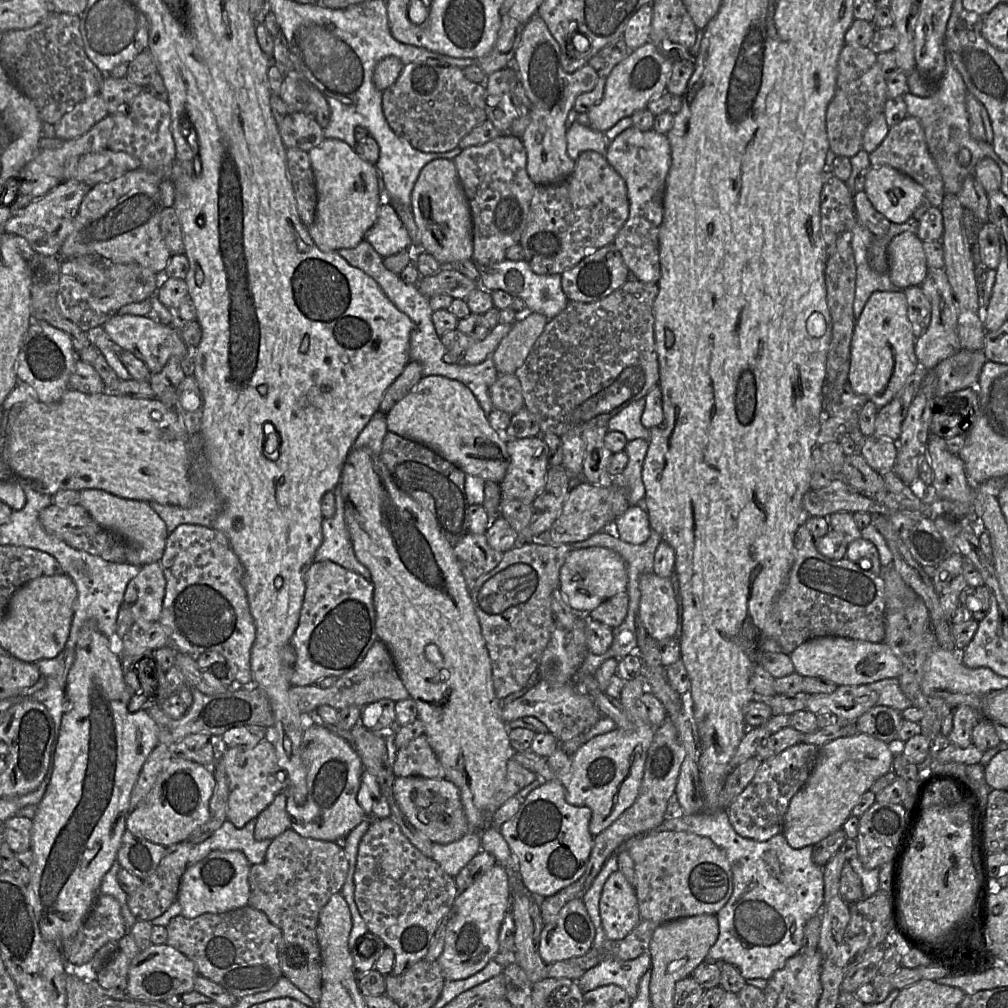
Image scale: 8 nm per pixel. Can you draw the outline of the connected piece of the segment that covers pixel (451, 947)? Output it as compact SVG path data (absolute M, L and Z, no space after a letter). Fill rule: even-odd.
M497 863L457 895L446 926L443 950L436 960L445 981L468 978L494 959L499 951L499 930L509 908L510 878Z

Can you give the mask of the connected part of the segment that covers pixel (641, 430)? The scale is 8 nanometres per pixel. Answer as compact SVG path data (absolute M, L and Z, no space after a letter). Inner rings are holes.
M645 397L631 402L609 419L607 423L608 429L624 433L628 441L645 439L650 443L650 430L645 428L641 422L645 405Z

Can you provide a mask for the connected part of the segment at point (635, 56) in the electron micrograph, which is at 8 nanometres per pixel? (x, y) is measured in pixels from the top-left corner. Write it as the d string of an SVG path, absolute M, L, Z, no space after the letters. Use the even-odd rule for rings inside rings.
M651 41L631 50L630 54L607 76L602 99L587 111L590 126L605 133L620 119L648 108L648 103L652 99L665 92L672 64L673 62L662 55Z

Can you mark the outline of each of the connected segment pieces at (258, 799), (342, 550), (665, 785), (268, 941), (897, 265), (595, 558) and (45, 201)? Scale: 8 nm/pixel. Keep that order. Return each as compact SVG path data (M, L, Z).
M263 740L254 747L236 746L220 751L218 761L225 769L228 780L228 801L226 820L236 828L244 827L268 807L276 795L283 792L288 785L286 771L278 764L272 743Z
M338 487L333 490L335 496L336 510L332 517L324 518L322 521L322 543L317 549L314 562L321 561L331 561L334 562L352 572L355 572L361 575L366 580L372 581L372 575L369 570L361 564L357 559L354 548L351 542L351 538L346 527L345 518L344 518L344 500L341 494L341 491Z
M670 719L655 728L654 737L648 750L644 774L639 794L634 803L626 809L615 822L602 833L595 836L594 844L586 868L581 877L551 896L544 897L539 903L544 924L552 922L560 910L571 900L582 898L599 874L606 860L630 839L645 835L656 829L673 811L675 788L685 750L679 741L675 725Z
M250 905L223 913L207 913L191 919L178 915L169 921L166 929L166 944L191 960L199 975L220 985L237 999L269 990L282 976L279 966L282 933L263 912Z
M903 232L892 239L888 262L890 279L900 290L920 286L929 271L923 241L911 232Z
M605 547L574 549L560 569L559 587L573 609L589 613L607 599L627 591L628 575L623 558Z
M66 180L43 196L32 200L22 210L15 212L6 222L5 231L27 239L37 253L57 256L73 228L81 201L89 189L89 186L80 181Z

